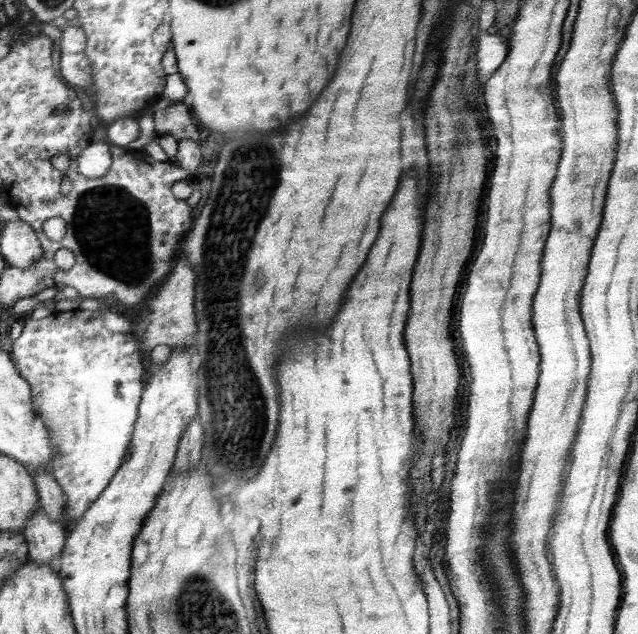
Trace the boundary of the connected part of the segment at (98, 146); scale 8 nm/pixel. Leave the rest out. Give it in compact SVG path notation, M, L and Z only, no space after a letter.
M103 141L93 142L77 157L79 174L86 178L100 178L107 174L112 165L110 146Z

